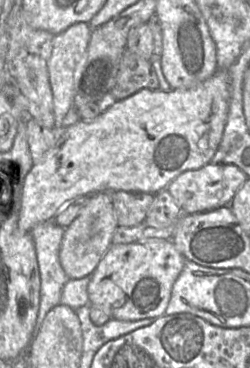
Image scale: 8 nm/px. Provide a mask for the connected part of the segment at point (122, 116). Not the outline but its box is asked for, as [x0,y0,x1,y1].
[18,68,230,231]

